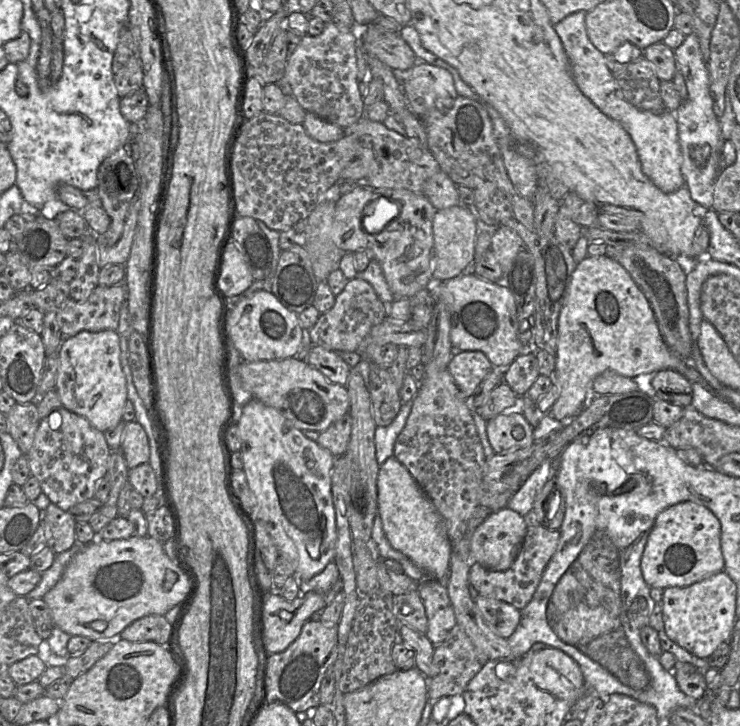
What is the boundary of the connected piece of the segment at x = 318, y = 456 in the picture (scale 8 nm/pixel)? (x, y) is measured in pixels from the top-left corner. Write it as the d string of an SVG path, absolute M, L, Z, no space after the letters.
M255 397L239 407L235 422L241 442L243 470L249 488L256 497L256 505L250 512L255 520L264 522L279 555L284 556L293 565L293 576L299 580L308 580L335 560L337 526L331 492L331 470L335 456L305 437L302 431L287 421L277 409L263 404Z

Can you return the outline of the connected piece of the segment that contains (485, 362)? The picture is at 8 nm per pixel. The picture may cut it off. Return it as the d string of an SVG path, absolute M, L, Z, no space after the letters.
M454 350L447 369L459 390L469 399L493 368L487 356L477 350Z

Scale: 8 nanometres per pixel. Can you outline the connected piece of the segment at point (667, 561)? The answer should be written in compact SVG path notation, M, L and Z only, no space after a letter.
M685 501L658 514L641 559L642 573L650 587L689 586L724 570L724 566L721 523L710 509Z

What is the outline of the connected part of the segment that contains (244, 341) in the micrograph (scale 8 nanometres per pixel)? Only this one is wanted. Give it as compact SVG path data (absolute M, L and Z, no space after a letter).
M257 291L229 310L226 318L228 338L245 362L292 358L303 337L298 314L289 311L268 291Z

